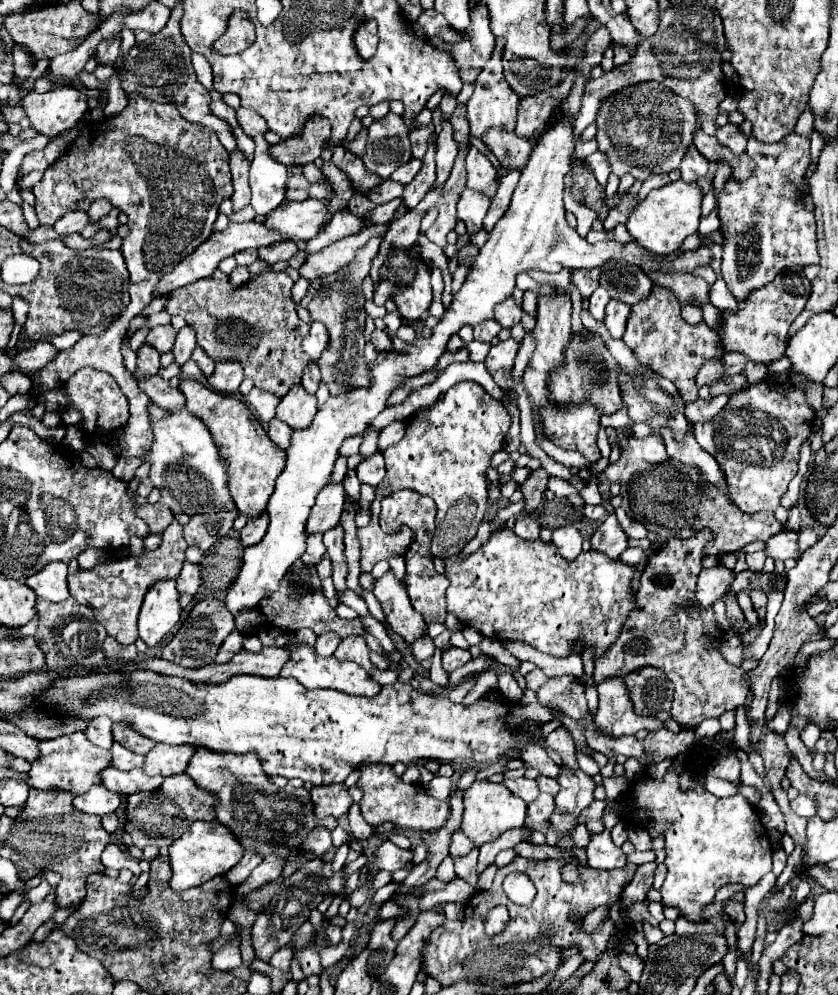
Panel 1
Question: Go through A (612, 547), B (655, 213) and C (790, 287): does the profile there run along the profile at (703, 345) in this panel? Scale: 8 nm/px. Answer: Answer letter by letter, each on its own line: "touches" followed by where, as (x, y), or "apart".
A: apart
B: apart
C: touches (719, 343)

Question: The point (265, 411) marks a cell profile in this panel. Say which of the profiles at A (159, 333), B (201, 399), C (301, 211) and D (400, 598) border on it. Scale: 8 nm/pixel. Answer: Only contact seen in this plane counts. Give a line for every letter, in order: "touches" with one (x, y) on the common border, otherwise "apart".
A: apart
B: touches (252, 412)
C: apart
D: apart

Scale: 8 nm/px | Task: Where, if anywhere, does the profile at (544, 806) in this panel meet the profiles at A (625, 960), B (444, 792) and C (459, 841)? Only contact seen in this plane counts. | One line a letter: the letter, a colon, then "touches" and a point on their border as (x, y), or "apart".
A: apart
B: apart
C: apart

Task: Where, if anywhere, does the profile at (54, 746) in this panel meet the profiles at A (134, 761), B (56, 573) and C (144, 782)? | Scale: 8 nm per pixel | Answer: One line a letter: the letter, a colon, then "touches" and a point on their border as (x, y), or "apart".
A: touches (111, 757)
B: apart
C: touches (102, 771)

